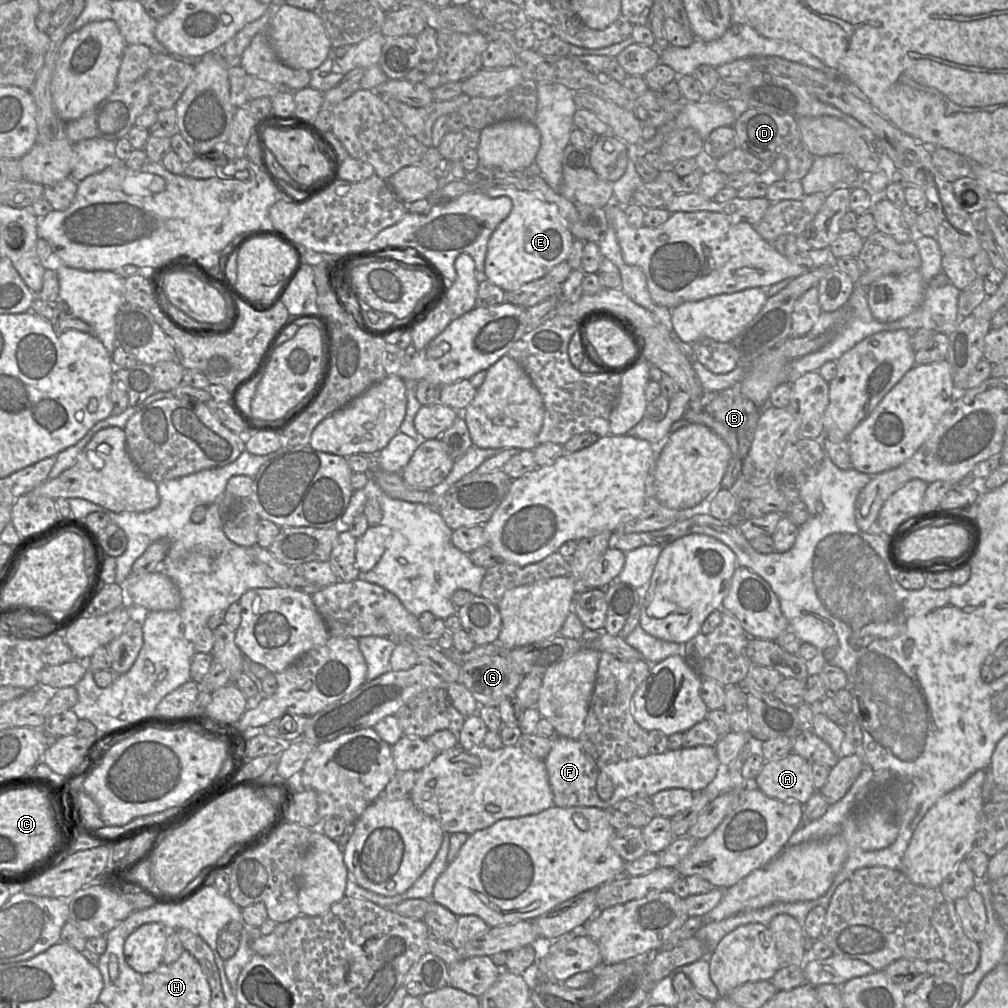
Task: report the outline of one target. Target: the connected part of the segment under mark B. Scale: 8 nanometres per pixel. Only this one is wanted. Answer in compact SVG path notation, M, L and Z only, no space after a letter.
M739 384L719 392L705 391L699 398L690 399L683 416L672 424L670 432L691 423L699 423L720 436L730 449L730 459L721 488L730 490L734 483L742 477L743 464L751 446L761 411L762 408L757 407L741 393Z

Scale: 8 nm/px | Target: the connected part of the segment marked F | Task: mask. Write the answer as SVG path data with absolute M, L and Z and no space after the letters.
M561 736L553 737L551 751L544 763L553 792L554 806L601 809L613 807L623 799L633 800L638 794L652 797L671 788L701 792L714 780L721 765L713 746L696 746L667 750L662 754L650 753L600 767L584 750L579 740Z

